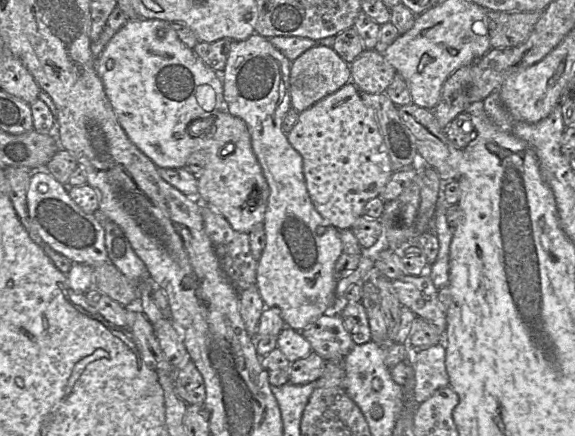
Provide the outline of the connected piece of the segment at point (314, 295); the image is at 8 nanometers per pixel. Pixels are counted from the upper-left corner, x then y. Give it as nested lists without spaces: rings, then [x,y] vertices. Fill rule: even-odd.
[[[254,33],[245,40],[232,41],[226,66],[222,72],[222,80],[226,108],[231,115],[246,123],[252,150],[269,186],[263,221],[266,244],[261,257],[257,260],[256,286],[265,307],[276,308],[285,326],[301,332],[319,316],[336,308],[335,288],[338,280],[334,277],[334,266],[343,253],[343,246],[339,230],[315,209],[306,188],[303,159],[291,146],[287,134],[282,130],[283,119],[291,108],[291,64],[292,62],[271,44],[269,38]]]

